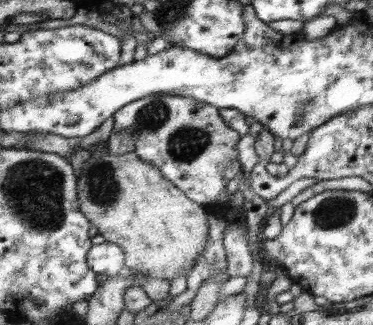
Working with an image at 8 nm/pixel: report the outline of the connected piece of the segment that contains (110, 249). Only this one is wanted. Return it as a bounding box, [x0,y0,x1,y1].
[89,241,126,277]

